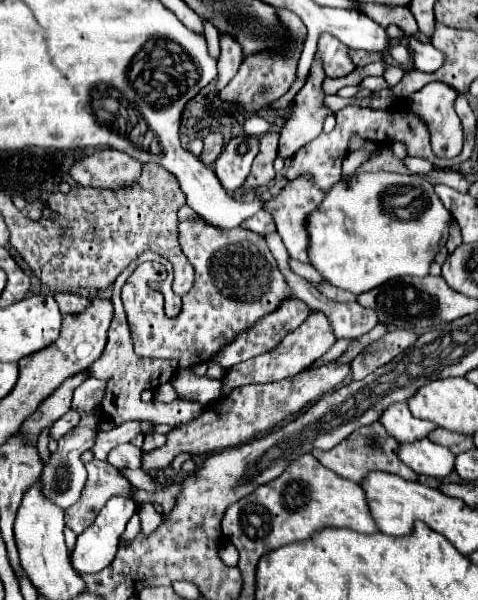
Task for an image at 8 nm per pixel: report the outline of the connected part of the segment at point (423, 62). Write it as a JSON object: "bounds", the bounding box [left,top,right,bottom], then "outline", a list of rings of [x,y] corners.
{"bounds":[410,38,444,72],"outline":[[[416,38],[410,40],[410,54],[412,54],[412,66],[420,72],[436,72],[444,64],[444,54],[440,50]]]}

